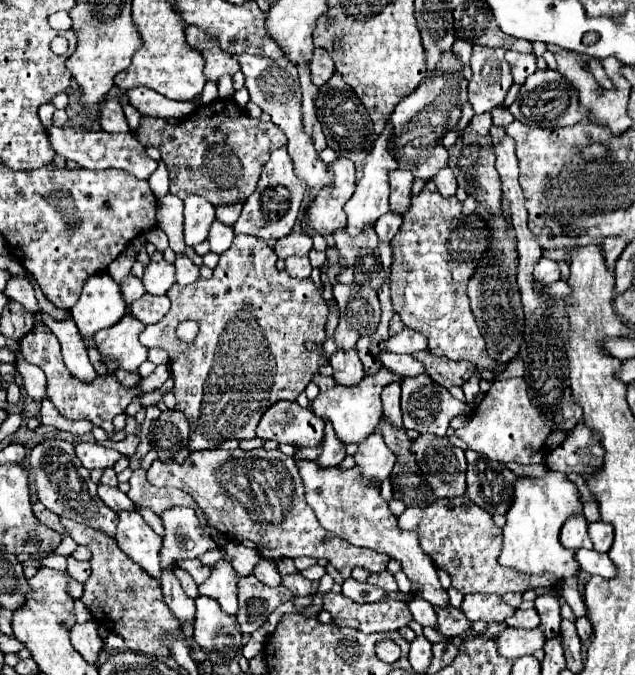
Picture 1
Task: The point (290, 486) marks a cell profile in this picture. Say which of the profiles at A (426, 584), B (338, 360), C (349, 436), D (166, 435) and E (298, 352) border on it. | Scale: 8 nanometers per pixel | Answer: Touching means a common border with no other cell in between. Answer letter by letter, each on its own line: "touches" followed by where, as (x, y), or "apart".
A: touches (328, 529)
B: apart
C: apart
D: touches (175, 461)
E: touches (204, 450)

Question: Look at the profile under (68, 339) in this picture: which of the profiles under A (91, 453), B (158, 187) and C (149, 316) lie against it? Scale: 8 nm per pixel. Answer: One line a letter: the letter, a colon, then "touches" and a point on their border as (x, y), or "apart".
A: apart
B: apart
C: apart

